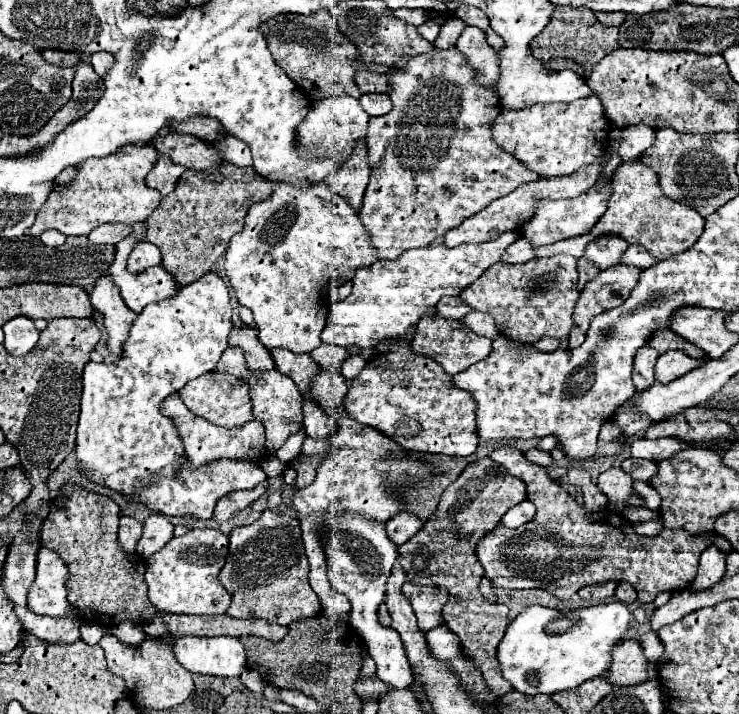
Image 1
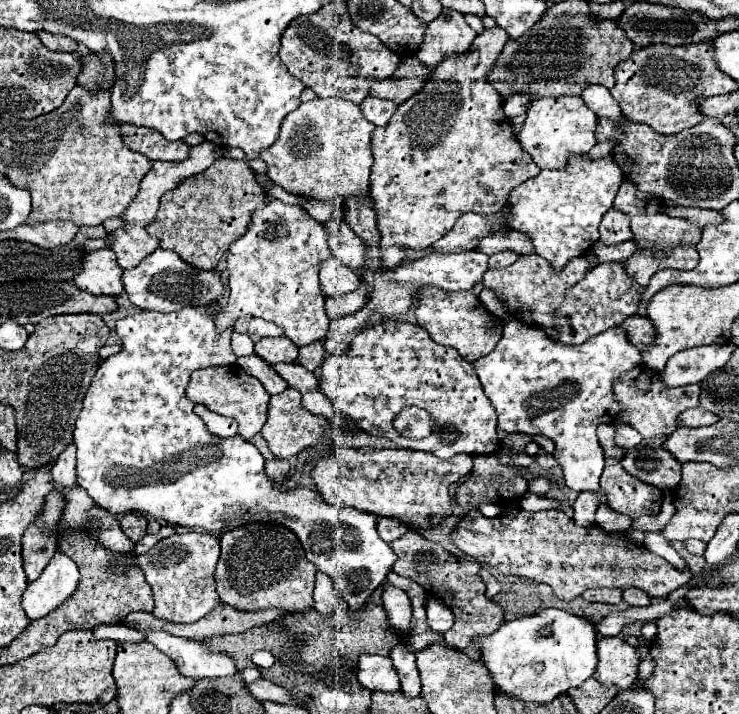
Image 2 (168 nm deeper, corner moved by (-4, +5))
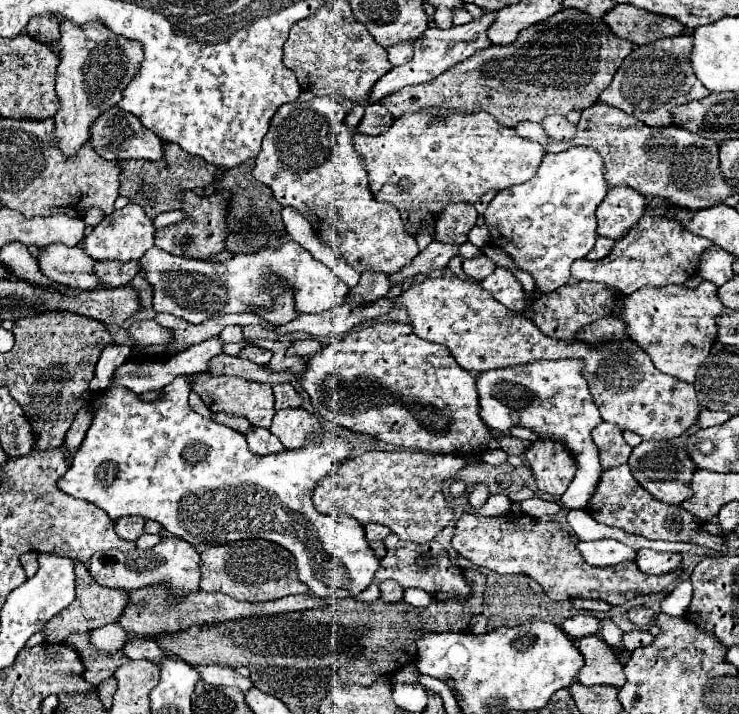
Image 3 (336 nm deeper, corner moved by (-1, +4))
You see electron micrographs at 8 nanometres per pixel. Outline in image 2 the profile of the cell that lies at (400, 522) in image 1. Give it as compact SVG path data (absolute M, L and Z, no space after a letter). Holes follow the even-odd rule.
M380 517L378 519L378 533L386 543L392 543L394 539L402 537L402 533L406 533L408 527L396 519L388 519L388 517Z

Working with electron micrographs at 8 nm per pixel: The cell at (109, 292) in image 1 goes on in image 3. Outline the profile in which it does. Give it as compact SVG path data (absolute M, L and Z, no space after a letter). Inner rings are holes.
M47 246L41 250L39 256L41 272L67 288L75 290L95 290L101 288L101 278L93 272L95 260L85 254L81 246L67 248L67 246Z

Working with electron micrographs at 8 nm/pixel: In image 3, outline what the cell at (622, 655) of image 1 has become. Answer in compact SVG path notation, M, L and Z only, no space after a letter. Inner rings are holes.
M587 636L581 640L575 640L575 646L579 646L585 666L579 674L579 682L585 686L595 686L595 684L609 684L621 688L625 684L625 674L623 674L623 664L615 650L601 640L599 636Z

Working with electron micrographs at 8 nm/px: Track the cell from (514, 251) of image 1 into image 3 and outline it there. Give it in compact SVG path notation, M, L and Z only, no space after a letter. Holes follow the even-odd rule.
M479 254L479 256L475 256L475 258L463 262L463 272L465 272L467 276L479 280L479 282L481 282L483 278L487 278L489 274L493 274L495 268L497 268L495 262L489 260L485 254Z

